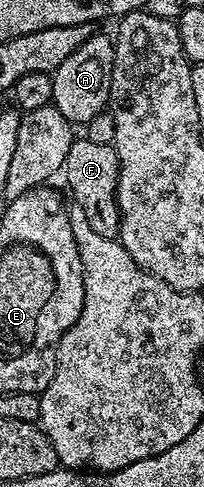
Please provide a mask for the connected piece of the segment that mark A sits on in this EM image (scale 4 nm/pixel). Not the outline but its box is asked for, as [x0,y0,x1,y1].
[52,33,114,125]

